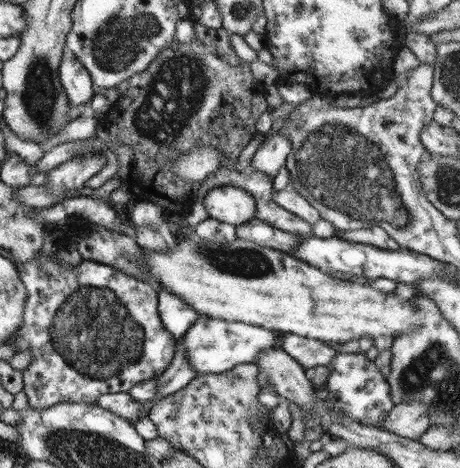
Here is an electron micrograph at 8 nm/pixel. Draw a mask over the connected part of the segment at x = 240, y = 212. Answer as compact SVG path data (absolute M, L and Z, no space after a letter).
M219 185L210 188L203 197L203 208L208 218L237 226L254 218L254 198L242 188Z

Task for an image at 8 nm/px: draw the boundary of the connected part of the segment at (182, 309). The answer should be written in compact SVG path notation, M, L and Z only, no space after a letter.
M160 288L156 293L156 309L163 328L175 339L195 322L198 315L187 303L184 303L175 293Z

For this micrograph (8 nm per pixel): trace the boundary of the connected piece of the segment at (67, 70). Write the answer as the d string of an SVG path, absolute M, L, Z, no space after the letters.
M63 56L58 70L58 77L66 92L69 106L79 106L79 104L89 102L94 94L94 87L81 62Z

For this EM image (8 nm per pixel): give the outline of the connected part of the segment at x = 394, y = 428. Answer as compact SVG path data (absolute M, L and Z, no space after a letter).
M401 402L392 406L391 411L381 422L380 429L396 436L417 440L429 428L427 407L423 402Z

